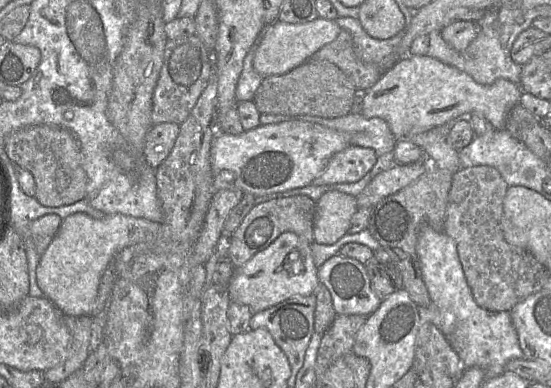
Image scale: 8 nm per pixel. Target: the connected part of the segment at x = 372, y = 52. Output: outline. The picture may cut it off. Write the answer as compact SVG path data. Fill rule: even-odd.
M338 17L336 19L336 23L352 35L354 51L357 57L367 63L379 63L383 58L391 54L406 33L410 21L411 18L408 18L405 24L404 20L404 28L396 36L379 40L367 34L358 18Z

